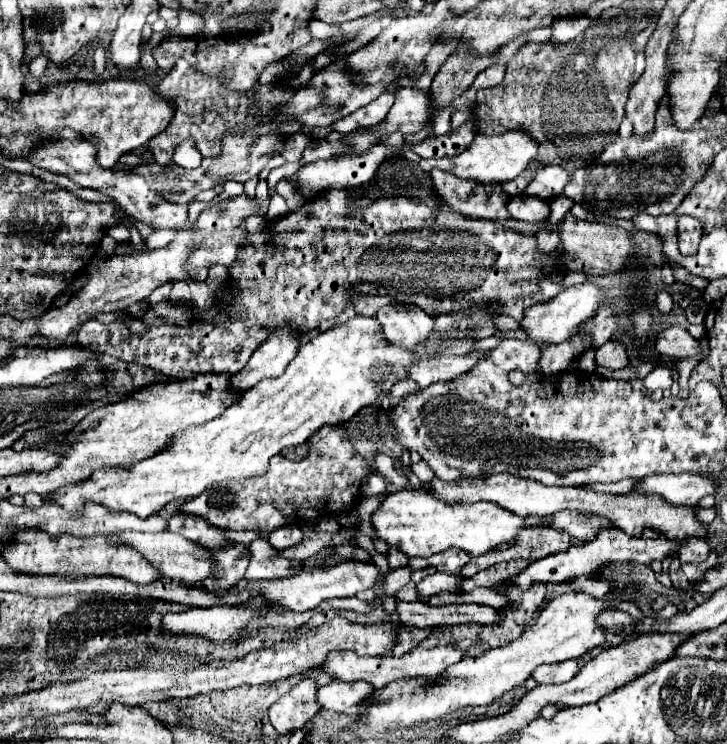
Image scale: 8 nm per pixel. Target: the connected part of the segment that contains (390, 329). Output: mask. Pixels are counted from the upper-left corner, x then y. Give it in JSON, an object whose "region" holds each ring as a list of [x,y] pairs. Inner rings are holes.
{"region":[[[412,306],[410,310],[382,308],[376,318],[382,324],[388,342],[404,346],[408,350],[424,346],[434,332],[434,320],[416,306]]]}

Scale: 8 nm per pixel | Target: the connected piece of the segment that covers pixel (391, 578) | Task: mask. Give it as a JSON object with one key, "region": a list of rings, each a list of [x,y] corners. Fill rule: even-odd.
{"region":[[[400,566],[400,568],[392,568],[388,574],[384,574],[384,596],[396,596],[400,592],[402,586],[406,586],[410,582],[412,576],[412,568]]]}

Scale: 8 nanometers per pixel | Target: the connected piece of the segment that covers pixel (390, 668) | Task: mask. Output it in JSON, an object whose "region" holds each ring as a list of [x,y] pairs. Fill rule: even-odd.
{"region":[[[436,646],[436,648],[422,648],[410,650],[408,654],[396,658],[396,656],[358,656],[356,652],[330,652],[328,660],[324,662],[324,670],[332,674],[338,680],[354,682],[354,680],[366,680],[374,688],[382,688],[392,680],[398,678],[414,678],[414,676],[436,676],[446,670],[446,666],[458,662],[464,658],[464,650],[458,650],[456,646]]]}

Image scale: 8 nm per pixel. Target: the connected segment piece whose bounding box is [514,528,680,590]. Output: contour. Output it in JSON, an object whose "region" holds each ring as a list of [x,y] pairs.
{"region":[[[600,528],[596,532],[596,538],[590,540],[584,546],[570,546],[568,552],[558,552],[552,556],[546,556],[542,560],[532,562],[520,576],[514,578],[514,582],[518,584],[520,590],[528,590],[530,584],[534,580],[538,582],[558,582],[564,584],[576,576],[588,576],[594,578],[598,570],[602,570],[608,564],[616,564],[616,562],[638,562],[638,564],[652,564],[654,560],[666,560],[668,556],[672,556],[674,552],[678,552],[680,542],[668,542],[668,538],[660,538],[660,534],[656,534],[656,530],[644,530],[642,536],[628,536],[622,530],[616,528]]]}

